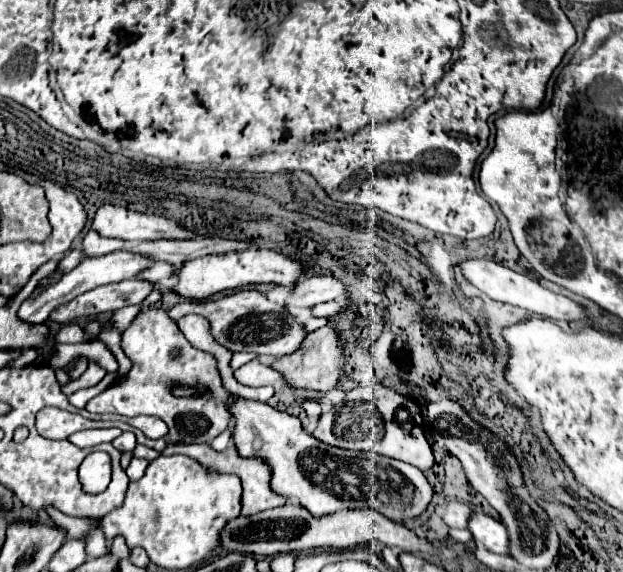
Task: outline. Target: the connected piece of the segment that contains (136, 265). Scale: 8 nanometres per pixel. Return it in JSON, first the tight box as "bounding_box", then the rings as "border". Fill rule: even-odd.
{"bounding_box":[17,250,153,324],"border":[[[127,250],[111,252],[111,254],[105,254],[105,256],[97,256],[97,258],[83,258],[77,268],[73,268],[69,274],[65,274],[59,282],[51,284],[47,290],[43,290],[37,298],[27,298],[19,306],[17,314],[19,314],[19,318],[23,318],[23,322],[35,322],[35,324],[45,322],[49,318],[51,310],[55,310],[57,306],[63,306],[63,304],[71,302],[73,298],[77,298],[79,294],[83,294],[87,290],[93,290],[97,286],[113,284],[113,282],[127,280],[127,278],[135,278],[143,270],[147,270],[151,264],[153,264],[151,258],[143,258],[143,254],[135,254],[135,252],[127,252]]]}

